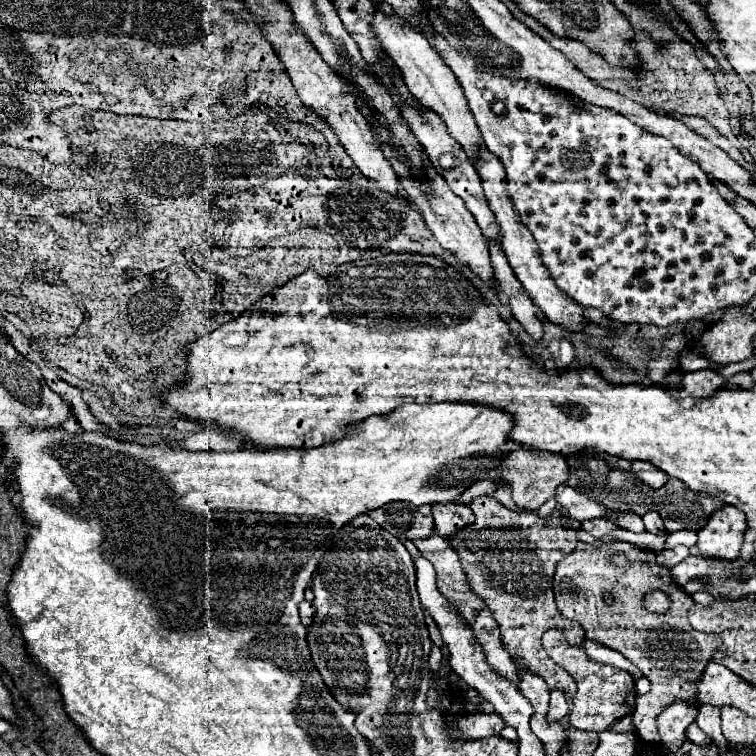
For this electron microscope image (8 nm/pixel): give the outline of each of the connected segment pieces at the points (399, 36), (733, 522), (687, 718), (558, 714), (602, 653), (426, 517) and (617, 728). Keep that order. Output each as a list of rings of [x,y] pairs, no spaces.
[[[375,13],[373,27],[375,27],[375,33],[381,39],[385,51],[389,53],[389,57],[395,59],[397,67],[401,69],[407,89],[425,107],[429,107],[429,109],[433,109],[435,113],[441,115],[441,119],[445,121],[451,137],[457,143],[461,143],[467,157],[473,161],[475,159],[475,149],[477,149],[477,145],[483,143],[483,139],[481,139],[481,133],[475,125],[475,119],[473,119],[473,115],[469,111],[469,105],[467,105],[467,99],[465,99],[465,95],[461,91],[461,85],[459,85],[457,77],[453,75],[453,71],[445,65],[441,55],[437,55],[437,51],[429,45],[429,41],[421,33],[417,33],[413,29],[405,29],[405,21]]]
[[[733,505],[713,511],[709,523],[699,531],[699,555],[735,559],[745,533],[745,513]]]
[[[675,701],[667,705],[659,717],[657,717],[657,727],[661,735],[661,749],[663,753],[675,753],[683,741],[685,741],[685,729],[697,719],[699,707],[685,703],[685,701]]]
[[[551,691],[551,701],[549,701],[549,713],[547,713],[547,721],[553,723],[553,721],[561,721],[565,715],[569,713],[569,707],[567,707],[567,701],[565,701],[565,695],[561,695],[561,691]]]
[[[587,639],[587,641],[583,643],[583,651],[585,651],[585,655],[587,655],[589,659],[593,659],[593,661],[597,661],[597,663],[617,665],[619,669],[625,669],[627,673],[631,673],[635,679],[643,677],[643,673],[641,673],[623,653],[619,653],[619,651],[615,651],[615,649],[611,649],[611,647],[605,647],[605,645],[601,645],[599,641],[595,641],[595,639]]]
[[[421,505],[417,507],[417,533],[419,537],[429,537],[433,533],[433,515],[431,515],[431,505]]]
[[[625,715],[625,717],[617,719],[607,731],[613,731],[613,733],[631,733],[631,731],[635,731],[633,717],[631,717],[631,715]]]

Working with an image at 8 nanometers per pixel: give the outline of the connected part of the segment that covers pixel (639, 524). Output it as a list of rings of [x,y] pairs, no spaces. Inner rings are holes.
[[[609,509],[609,511],[611,511],[611,521],[617,523],[619,527],[629,529],[629,531],[633,531],[633,533],[645,531],[645,525],[643,525],[643,521],[641,521],[641,517],[639,517],[637,513],[629,513],[629,511],[613,511],[613,509]]]

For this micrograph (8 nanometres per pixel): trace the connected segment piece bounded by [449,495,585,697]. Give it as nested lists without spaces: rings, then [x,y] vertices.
[[[489,495],[475,497],[473,511],[475,523],[459,529],[449,539],[449,545],[461,559],[473,595],[483,599],[495,615],[501,629],[501,641],[511,659],[521,659],[523,663],[517,665],[527,673],[541,677],[549,689],[561,689],[567,697],[573,697],[577,693],[575,681],[545,657],[541,637],[549,629],[559,629],[569,639],[569,645],[581,645],[585,641],[583,627],[565,619],[553,601],[553,571],[557,561],[577,545],[575,531],[561,527],[557,511],[551,519],[543,521],[529,511],[509,511]]]

